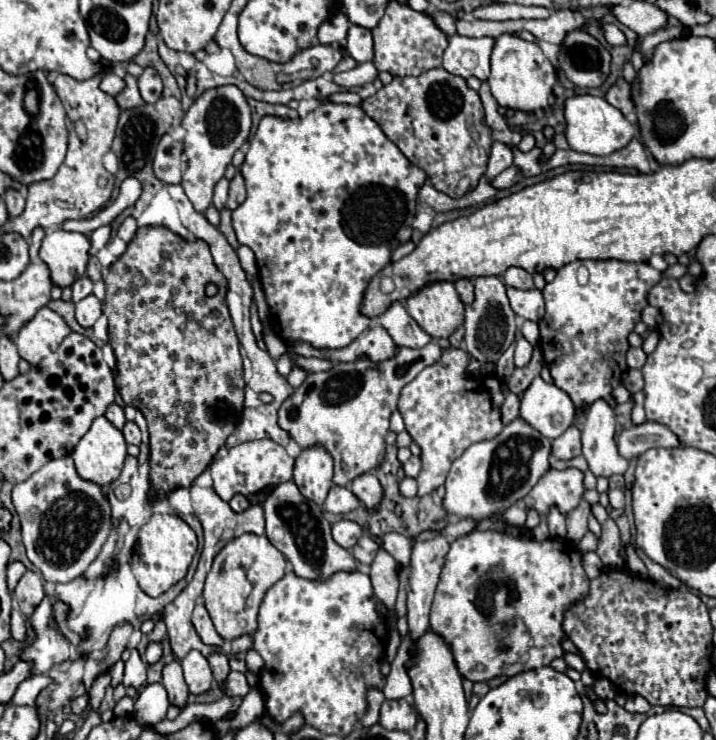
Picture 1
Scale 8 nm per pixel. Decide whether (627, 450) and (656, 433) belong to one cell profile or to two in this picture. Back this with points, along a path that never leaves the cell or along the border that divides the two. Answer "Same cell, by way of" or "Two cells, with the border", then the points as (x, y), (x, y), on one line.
Same cell, by way of (642, 445)

